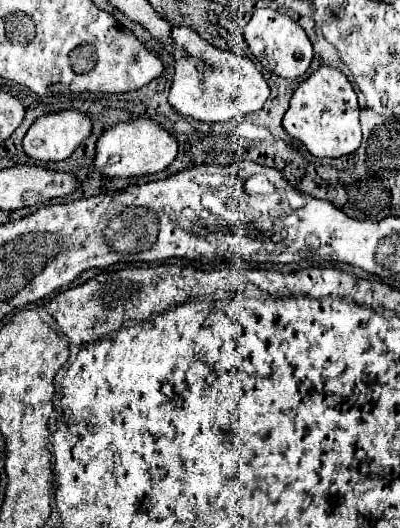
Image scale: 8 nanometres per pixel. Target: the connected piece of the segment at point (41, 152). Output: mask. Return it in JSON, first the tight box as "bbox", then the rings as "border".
{"bbox":[23,110,91,162],"border":[[[61,110],[61,112],[49,112],[39,116],[31,128],[27,130],[23,138],[23,148],[25,152],[39,160],[39,162],[55,162],[55,160],[65,160],[73,154],[73,150],[87,140],[91,134],[91,118],[81,112],[81,110]]]}

